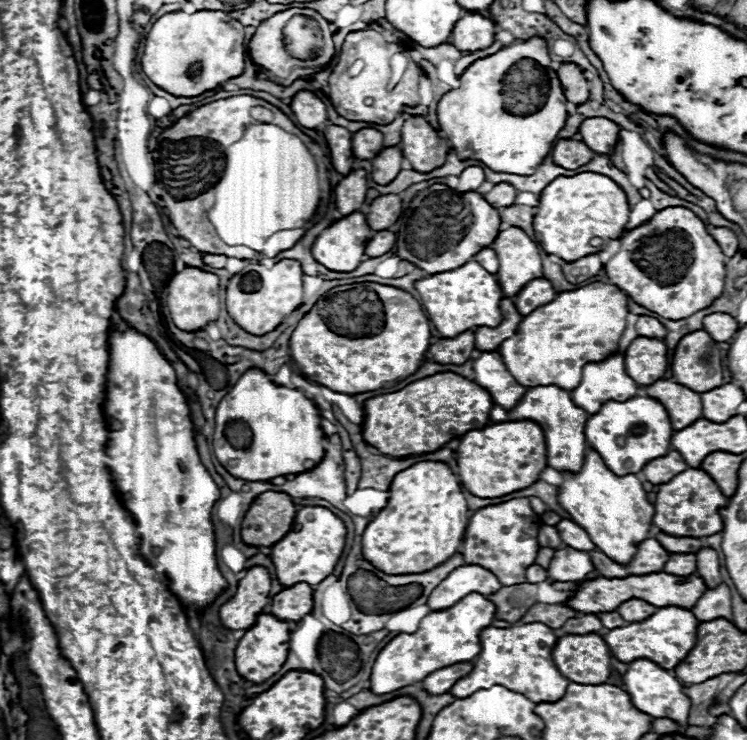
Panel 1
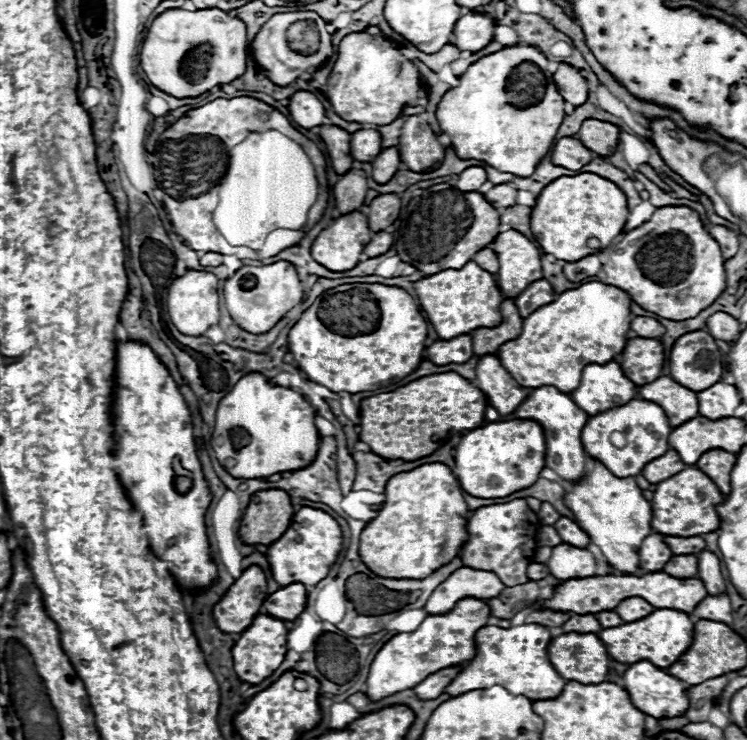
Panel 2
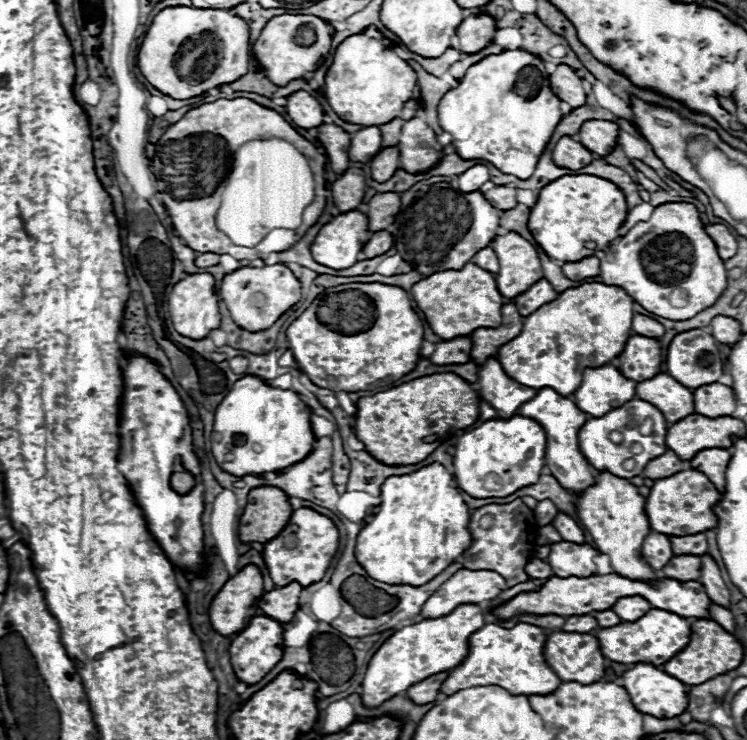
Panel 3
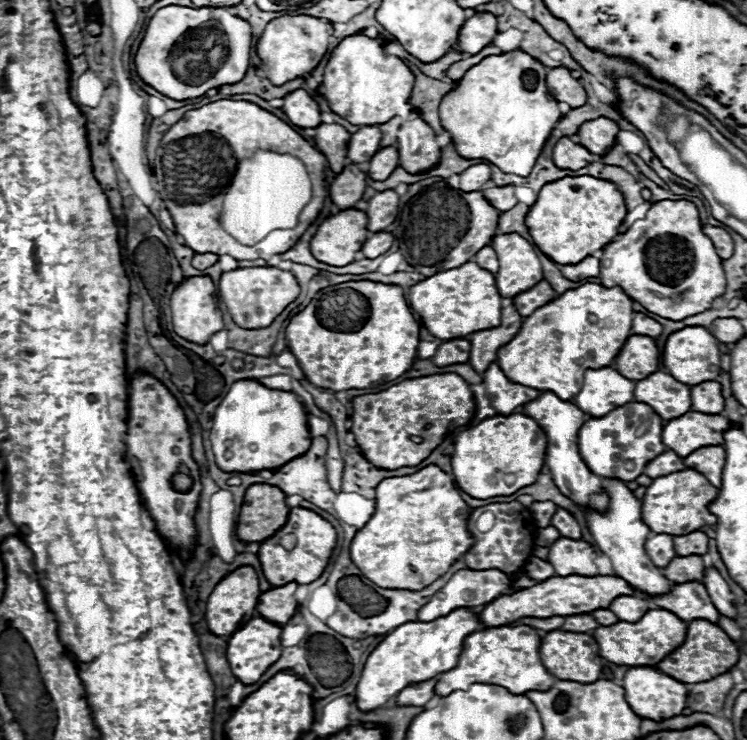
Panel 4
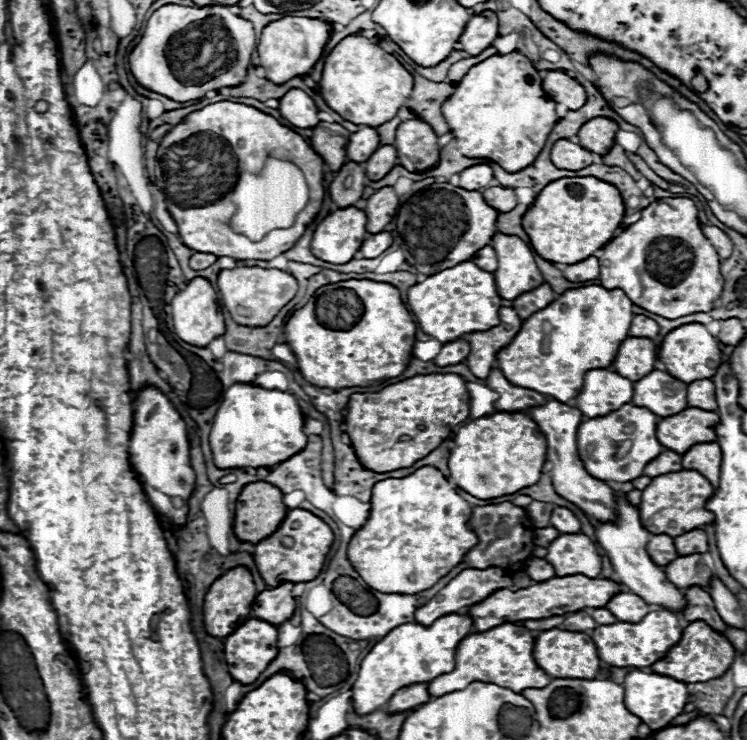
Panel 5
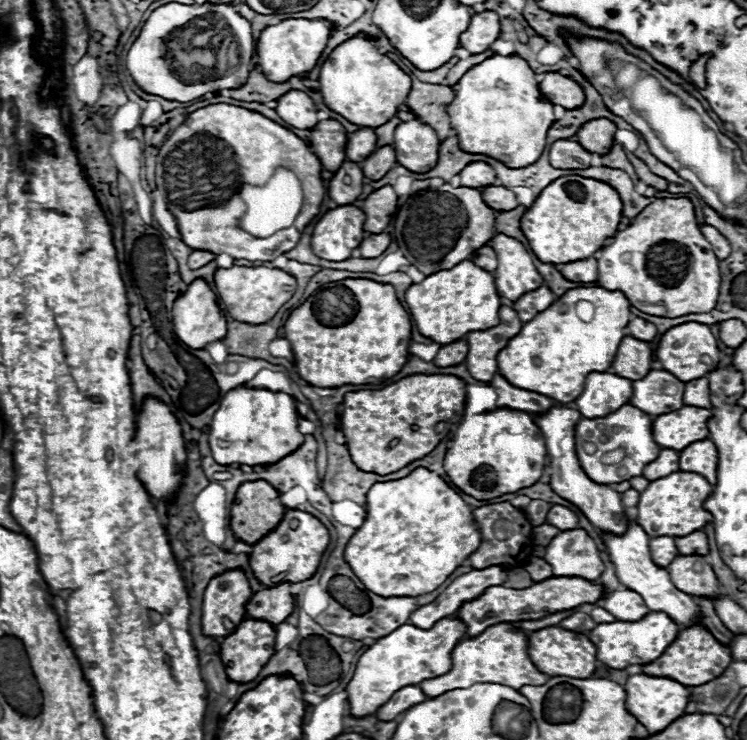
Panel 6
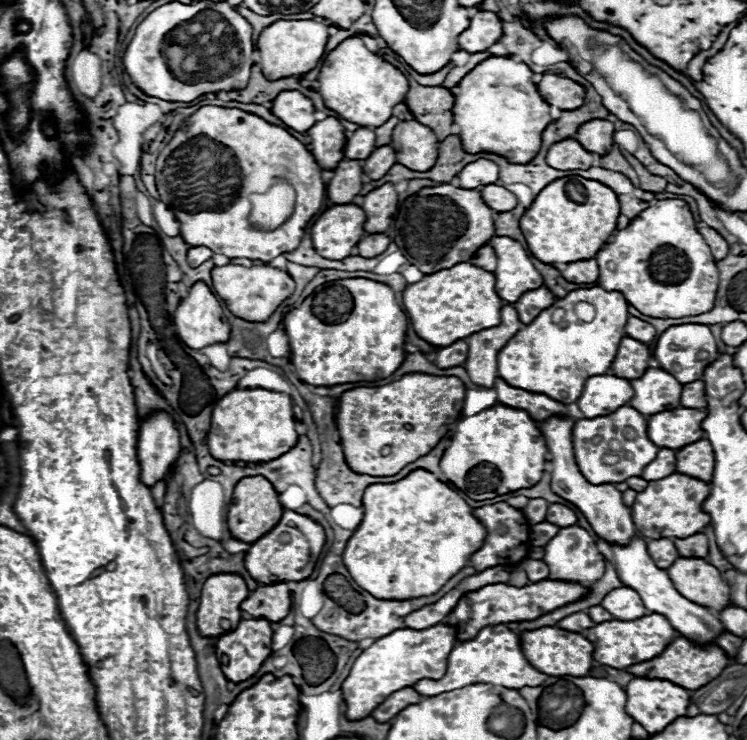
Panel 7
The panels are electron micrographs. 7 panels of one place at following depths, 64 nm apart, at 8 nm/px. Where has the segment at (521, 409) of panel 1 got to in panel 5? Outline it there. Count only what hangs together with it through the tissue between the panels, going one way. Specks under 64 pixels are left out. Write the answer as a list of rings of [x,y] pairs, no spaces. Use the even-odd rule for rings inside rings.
[[[548,398],[546,404],[542,406],[534,406],[528,410],[530,418],[538,424],[538,428],[544,432],[546,442],[548,442],[548,452],[546,452],[546,460],[552,464],[552,484],[554,490],[570,500],[572,504],[576,504],[578,508],[582,508],[590,518],[600,520],[600,522],[610,522],[616,516],[616,502],[614,502],[614,492],[610,486],[606,486],[602,480],[590,476],[578,456],[578,448],[576,448],[576,432],[580,422],[584,420],[584,414],[580,414],[578,408],[572,408],[568,404],[562,404],[554,398]]]

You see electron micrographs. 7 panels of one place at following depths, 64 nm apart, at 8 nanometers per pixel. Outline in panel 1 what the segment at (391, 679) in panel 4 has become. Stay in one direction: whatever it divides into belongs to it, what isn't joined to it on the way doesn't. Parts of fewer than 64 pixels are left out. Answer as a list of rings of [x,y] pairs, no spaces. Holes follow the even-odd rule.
[[[468,594],[448,610],[432,610],[420,620],[420,626],[414,634],[398,634],[380,650],[370,676],[372,692],[388,694],[402,686],[424,680],[434,670],[440,670],[440,666],[474,660],[480,654],[480,632],[492,624],[494,616],[496,606],[482,594]]]

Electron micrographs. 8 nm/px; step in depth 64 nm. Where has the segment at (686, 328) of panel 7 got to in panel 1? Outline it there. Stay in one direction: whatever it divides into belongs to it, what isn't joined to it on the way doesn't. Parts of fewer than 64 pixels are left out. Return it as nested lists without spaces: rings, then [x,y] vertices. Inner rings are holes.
[[[704,332],[686,334],[674,352],[674,380],[694,392],[708,392],[722,384],[722,358],[718,344]]]

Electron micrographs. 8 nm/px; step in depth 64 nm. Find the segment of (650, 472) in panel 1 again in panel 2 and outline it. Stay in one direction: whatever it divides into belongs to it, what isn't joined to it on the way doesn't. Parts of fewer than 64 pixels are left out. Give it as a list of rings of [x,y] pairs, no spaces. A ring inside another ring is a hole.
[[[668,450],[664,456],[660,458],[654,458],[652,462],[648,462],[642,470],[642,476],[650,482],[650,484],[656,484],[656,482],[662,482],[664,478],[670,478],[672,474],[678,474],[680,470],[686,470],[688,464],[682,462],[682,458],[678,456],[678,452],[674,450]]]

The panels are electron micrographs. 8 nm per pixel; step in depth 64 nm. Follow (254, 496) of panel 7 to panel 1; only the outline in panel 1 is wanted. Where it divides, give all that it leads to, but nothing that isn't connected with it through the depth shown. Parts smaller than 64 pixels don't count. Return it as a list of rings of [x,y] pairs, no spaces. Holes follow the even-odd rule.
[[[284,492],[260,494],[242,520],[242,540],[250,546],[274,546],[290,532],[296,516],[292,498]]]

